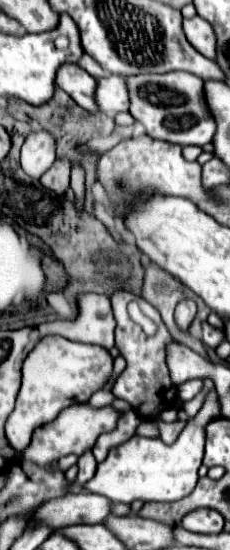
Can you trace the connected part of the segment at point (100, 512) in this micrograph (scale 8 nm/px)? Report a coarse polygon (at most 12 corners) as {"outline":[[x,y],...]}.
{"outline":[[93,493],[49,499],[35,511],[39,523],[61,529],[103,523],[111,501]]}

